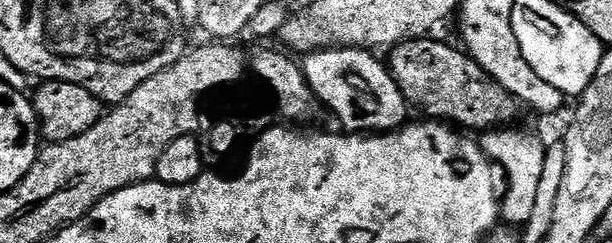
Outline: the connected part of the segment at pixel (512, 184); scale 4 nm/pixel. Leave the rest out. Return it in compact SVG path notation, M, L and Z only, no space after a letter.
M498 127L484 134L479 144L485 156L494 166L505 172L509 180L509 190L504 190L503 200L499 205L499 217L506 226L524 227L531 219L531 211L535 208L535 199L539 195L539 179L543 176L543 159L546 146L533 133L524 133L517 127Z

